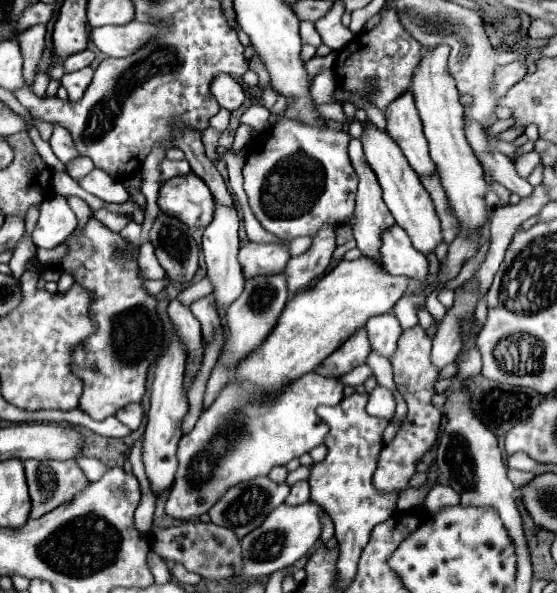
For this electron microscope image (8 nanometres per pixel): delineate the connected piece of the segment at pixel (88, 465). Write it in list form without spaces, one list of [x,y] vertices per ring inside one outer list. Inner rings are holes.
[[[78,456],[76,458],[76,462],[82,466],[82,470],[84,470],[84,474],[92,480],[92,482],[96,482],[96,480],[100,480],[106,472],[108,472],[108,466],[104,464],[104,462],[100,462],[98,458],[88,458],[88,456]]]

